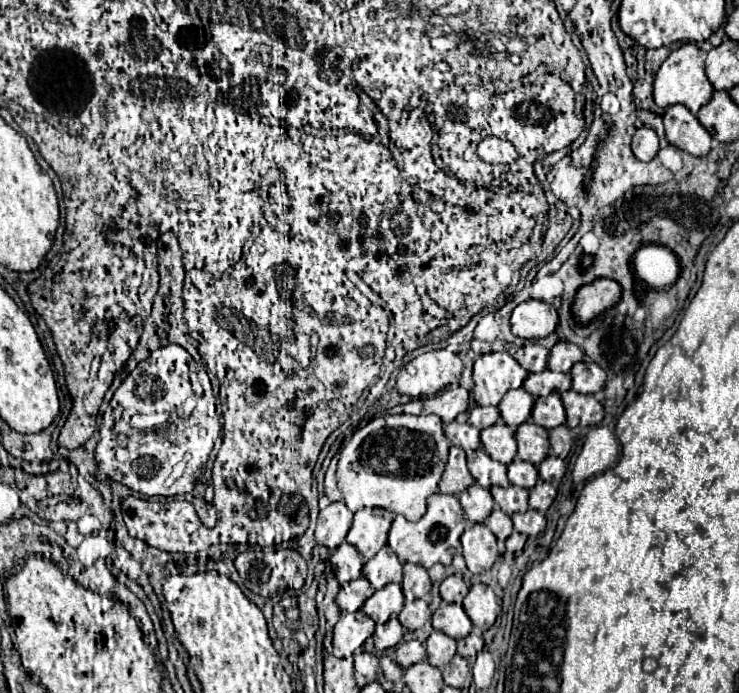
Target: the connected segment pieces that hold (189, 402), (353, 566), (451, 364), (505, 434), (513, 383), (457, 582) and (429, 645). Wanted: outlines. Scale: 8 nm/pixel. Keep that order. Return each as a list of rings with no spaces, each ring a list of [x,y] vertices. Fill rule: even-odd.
[[[166,345],[140,361],[136,369],[116,389],[108,417],[100,425],[100,443],[96,447],[98,469],[110,479],[138,491],[146,497],[172,497],[190,493],[206,469],[215,440],[221,436],[222,426],[216,413],[216,399],[208,375],[198,369],[198,363],[180,345]]]
[[[342,543],[330,557],[330,563],[334,567],[334,573],[336,573],[336,579],[340,583],[348,583],[356,577],[362,575],[362,557],[360,553],[356,553],[356,549],[352,549],[352,545],[348,543]]]
[[[446,349],[428,351],[420,357],[408,361],[396,379],[396,389],[400,395],[420,397],[434,395],[446,385],[452,385],[462,375],[462,361],[456,353]]]
[[[498,419],[494,425],[482,429],[480,433],[482,445],[486,449],[486,453],[500,463],[510,463],[516,457],[516,437],[514,431],[502,421]]]
[[[486,353],[474,363],[472,395],[478,405],[498,405],[506,391],[522,387],[528,371],[508,353]]]
[[[456,575],[446,577],[446,579],[442,581],[442,585],[440,585],[440,595],[442,595],[442,599],[448,601],[448,603],[462,603],[462,599],[466,597],[466,593],[468,593],[468,587],[466,587],[464,581],[462,581],[460,577],[456,577]]]
[[[432,631],[432,635],[426,641],[426,651],[428,651],[428,663],[442,669],[444,665],[448,665],[456,653],[456,639],[440,633],[440,631]]]

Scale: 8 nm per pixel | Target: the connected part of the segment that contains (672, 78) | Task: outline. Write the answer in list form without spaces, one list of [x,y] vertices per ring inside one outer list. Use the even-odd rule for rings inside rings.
[[[686,43],[680,49],[672,51],[668,59],[662,63],[662,67],[658,69],[654,79],[654,101],[658,107],[670,107],[670,105],[682,103],[696,115],[698,109],[712,99],[712,93],[714,93],[714,87],[704,73],[702,51],[694,43]]]

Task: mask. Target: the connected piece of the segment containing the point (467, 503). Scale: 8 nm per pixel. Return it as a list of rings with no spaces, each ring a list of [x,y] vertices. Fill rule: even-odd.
[[[474,483],[466,491],[462,491],[460,505],[462,505],[464,515],[466,515],[468,521],[484,523],[488,519],[488,513],[492,513],[494,501],[492,501],[492,495],[490,495],[488,489]]]

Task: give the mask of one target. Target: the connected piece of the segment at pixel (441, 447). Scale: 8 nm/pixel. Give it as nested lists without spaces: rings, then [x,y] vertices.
[[[382,415],[358,429],[342,447],[336,481],[350,511],[362,507],[382,507],[404,515],[408,521],[418,521],[426,513],[426,499],[438,491],[438,481],[448,461],[450,443],[444,437],[442,421],[436,415]]]

